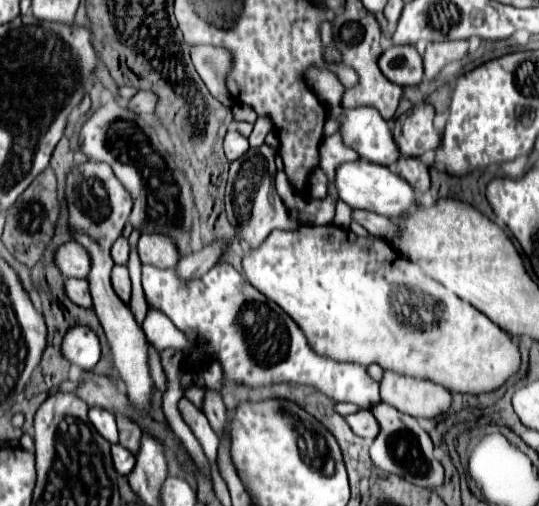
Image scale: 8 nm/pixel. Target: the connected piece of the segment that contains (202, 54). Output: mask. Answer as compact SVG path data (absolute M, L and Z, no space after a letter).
M198 45L190 47L192 63L206 83L208 91L224 105L232 105L228 87L226 87L226 77L232 69L232 53L222 49L222 47L212 47L212 45Z

